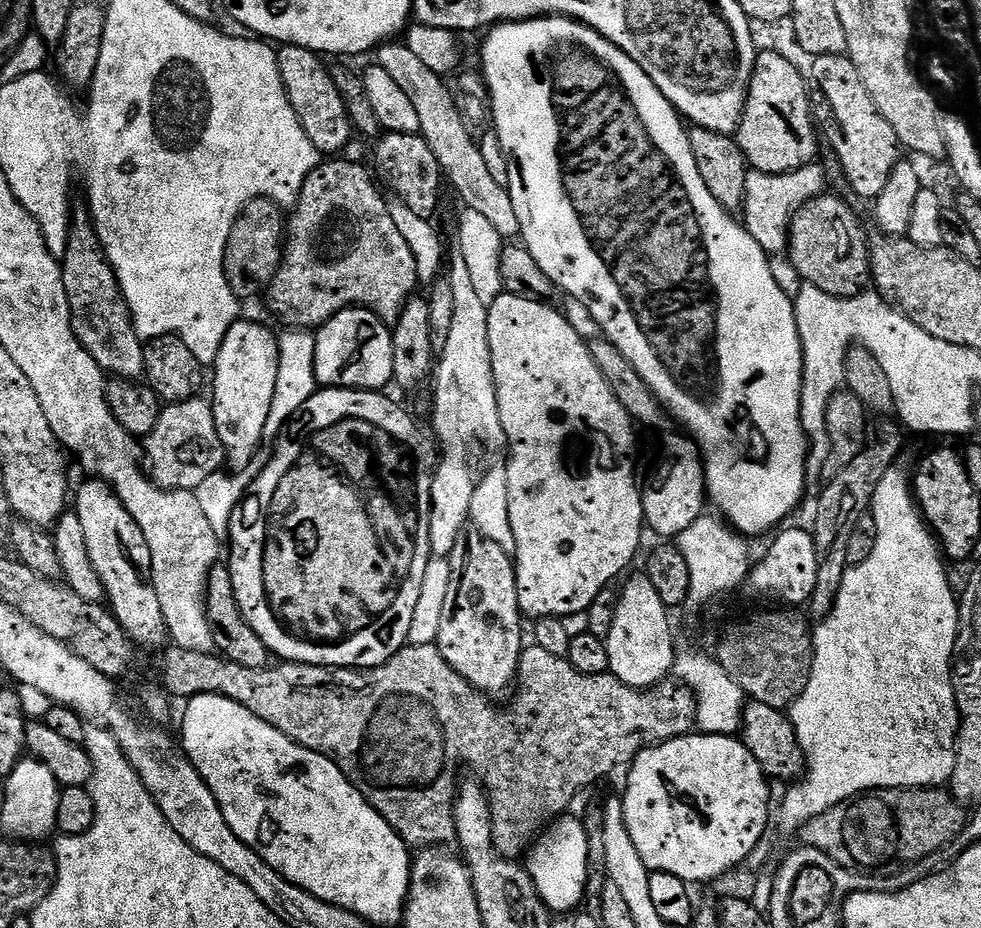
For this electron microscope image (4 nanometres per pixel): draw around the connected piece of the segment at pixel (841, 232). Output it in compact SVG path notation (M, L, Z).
M821 194L810 202L806 202L794 214L792 225L788 228L788 251L786 259L792 263L792 268L801 277L803 283L818 286L818 290L826 290L826 294L849 300L859 296L869 287L872 275L872 254L870 251L870 236L864 233L864 224L856 217L854 209L850 208L840 196Z

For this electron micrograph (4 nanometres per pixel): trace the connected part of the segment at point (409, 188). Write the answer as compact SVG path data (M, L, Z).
M384 132L383 135L375 141L376 144L376 168L380 171L379 179L388 183L387 191L397 200L401 200L414 210L414 214L419 216L435 217L436 207L440 204L440 180L442 184L442 173L438 158L434 158L434 150L425 142L424 137L419 134L398 134L397 132Z

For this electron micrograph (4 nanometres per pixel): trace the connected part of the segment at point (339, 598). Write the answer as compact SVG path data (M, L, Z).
M321 387L301 403L296 416L290 420L288 436L280 440L276 453L249 486L244 501L236 507L230 522L227 539L232 540L232 553L226 556L234 594L246 622L266 642L273 657L290 664L317 664L323 668L373 668L382 666L400 648L408 644L410 621L418 594L422 591L422 578L433 554L430 550L430 510L432 509L432 476L438 463L438 444L427 431L416 425L416 420L400 404L380 390L359 388Z

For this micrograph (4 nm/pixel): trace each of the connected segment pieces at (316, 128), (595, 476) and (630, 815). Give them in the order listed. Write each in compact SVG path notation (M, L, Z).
M293 44L283 45L279 49L278 59L282 86L302 130L306 130L306 138L314 142L316 151L321 154L343 153L340 151L351 142L354 129L342 94L338 94L338 86L334 86L332 81L329 65L324 65L325 61L317 53Z
M502 294L502 295L501 295L501 296L499 296L499 298L498 298L498 299L497 299L497 300L495 300L495 302L493 302L493 303L492 303L492 304L489 304L489 305L488 305L488 337L489 337L489 338L490 338L490 354L491 354L491 355L492 355L492 369L493 369L493 370L494 370L494 382L495 382L495 383L496 383L496 393L497 393L497 394L498 394L498 410L499 410L499 411L500 411L500 428L501 428L501 429L502 429L502 433L503 433L503 432L504 432L504 436L505 436L505 438L506 438L506 439L508 439L508 448L509 448L509 450L510 450L510 451L512 451L512 453L510 453L510 454L509 454L509 456L508 456L508 460L507 460L507 459L506 459L506 467L507 467L507 470L508 470L508 493L509 493L509 494L510 494L510 526L511 526L511 527L512 527L512 529L513 529L513 530L514 530L514 542L515 542L515 543L516 543L516 551L515 551L515 553L514 553L514 563L515 563L515 565L516 565L516 585L517 585L517 586L518 586L518 606L519 606L519 607L520 607L520 611L521 611L521 613L523 613L523 615L524 615L524 616L525 616L525 617L528 617L528 616L532 616L532 617L531 617L531 618L539 618L539 617L541 617L541 616L559 616L559 617L561 617L561 618L563 618L563 617L566 617L566 616L568 616L568 615L574 615L574 614L578 614L578 613L579 613L579 612L587 612L587 611L588 611L588 607L589 607L589 606L590 606L590 602L594 602L594 598L598 598L598 594L599 594L599 593L600 593L600 591L602 591L602 589L603 589L603 588L607 588L607 587L609 587L609 585L611 585L611 584L612 584L612 583L613 583L613 581L615 581L615 580L612 580L612 579L614 579L614 578L615 578L615 576L616 576L616 575L618 575L618 574L619 574L619 572L620 572L620 571L622 571L622 570L623 570L623 568L624 568L624 567L626 567L626 566L627 566L627 564L628 564L628 563L630 563L630 562L631 562L631 560L632 560L632 559L634 559L634 558L635 558L635 556L636 556L636 551L638 551L638 550L639 550L639 548L640 548L640 535L642 535L642 534L643 534L643 532L646 532L646 525L645 525L645 522L644 522L644 511L643 511L643 510L642 510L642 498L641 498L641 497L640 497L640 490L641 490L641 485L640 485L640 484L639 484L639 483L638 483L638 476L637 476L637 480L636 480L636 464L635 464L635 462L634 462L634 461L632 461L632 460L631 460L631 456L632 456L632 451L634 451L634 450L635 450L635 448L636 448L636 431L638 431L638 428L637 428L637 425L636 425L636 424L635 424L635 423L634 423L634 422L633 422L633 421L632 421L632 419L631 419L631 418L630 418L630 414L626 414L626 410L625 410L625 409L624 409L624 407L623 407L623 406L622 406L622 402L618 402L618 398L614 398L614 390L610 390L610 386L609 386L609 385L608 385L608 383L607 383L607 382L606 382L606 378L602 378L602 370L598 370L598 366L594 366L594 358L593 358L593 357L592 357L592 355L591 355L591 354L590 354L590 350L589 350L589 349L588 349L588 344L587 344L587 343L586 343L586 341L585 341L585 340L584 340L584 339L583 339L583 338L581 338L581 337L580 337L580 336L579 336L579 335L578 335L578 333L577 333L577 332L576 332L576 331L575 331L575 330L574 330L574 326L570 326L570 322L566 322L566 318L565 318L565 317L564 317L564 313L563 313L563 311L560 311L560 310L557 310L557 309L556 309L556 312L555 312L555 310L554 310L554 309L555 309L555 307L553 307L553 305L552 305L552 304L539 304L539 303L538 303L538 302L530 302L530 301L529 301L529 300L527 300L527 299L526 299L526 298L518 298L518 297L517 297L517 296L509 296L509 295L507 295L507 294Z
M689 734L679 736L673 740L667 740L661 744L656 744L652 748L644 748L636 755L632 761L628 772L628 785L622 791L624 801L624 817L626 818L626 830L630 830L630 838L634 842L634 847L638 850L642 862L646 862L648 871L665 872L674 874L674 878L683 880L689 886L704 884L707 880L716 880L719 876L727 874L731 868L736 868L739 864L743 865L747 861L751 851L757 846L759 839L762 838L763 831L768 826L768 790L769 777L764 775L760 769L760 763L746 750L743 740L735 735L714 736L703 734Z

